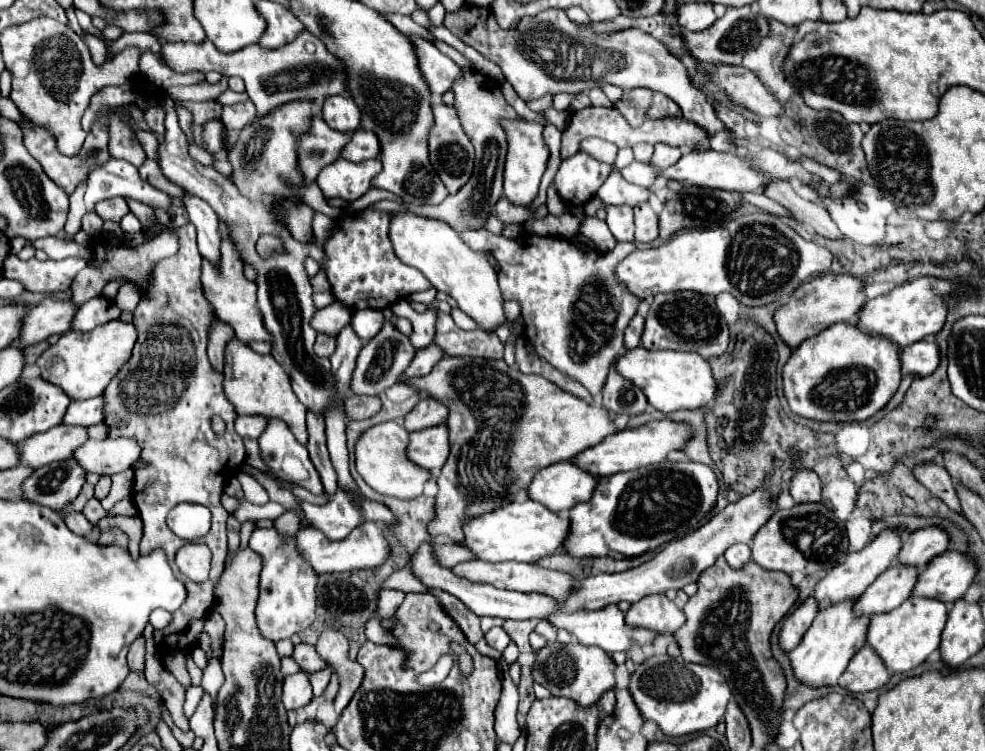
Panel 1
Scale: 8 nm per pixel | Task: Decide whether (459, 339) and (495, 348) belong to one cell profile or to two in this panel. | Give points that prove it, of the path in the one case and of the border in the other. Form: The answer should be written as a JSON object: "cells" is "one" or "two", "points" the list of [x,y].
{"cells":"one","points":[[478,336]]}

